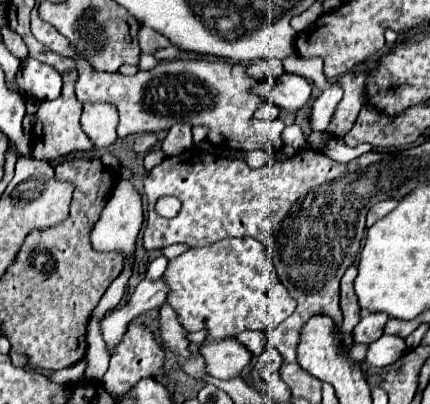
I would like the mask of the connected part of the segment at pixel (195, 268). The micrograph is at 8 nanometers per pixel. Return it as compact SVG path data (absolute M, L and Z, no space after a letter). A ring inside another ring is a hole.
M223 238L205 248L189 248L181 256L169 260L163 280L167 280L167 286L169 286L167 302L179 314L181 324L189 332L199 332L207 328L209 336L215 340L237 336L243 330L275 328L287 316L291 316L297 306L297 302L289 296L287 288L275 276L275 270L269 264L265 246L255 238Z

